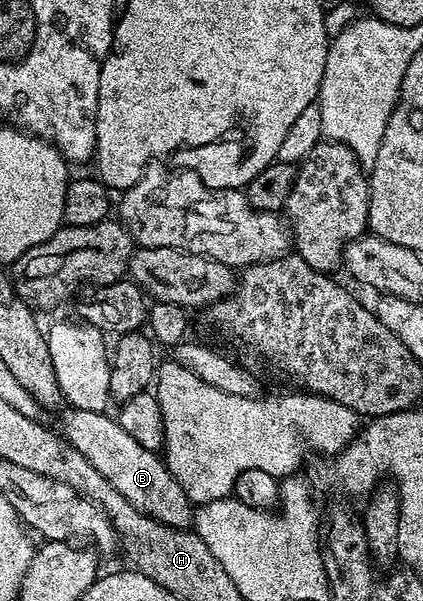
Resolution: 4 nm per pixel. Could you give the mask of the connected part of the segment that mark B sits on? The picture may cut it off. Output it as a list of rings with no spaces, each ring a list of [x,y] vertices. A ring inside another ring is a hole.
[[[78,407],[66,410],[65,440],[75,445],[86,461],[95,465],[95,469],[99,469],[99,473],[103,473],[103,477],[107,477],[107,481],[111,481],[111,485],[115,485],[135,509],[168,527],[188,528],[193,521],[194,504],[190,503],[183,485],[179,485],[169,472],[164,458],[156,451],[143,449],[143,445],[123,429],[121,422],[100,415],[99,411],[84,411]]]

